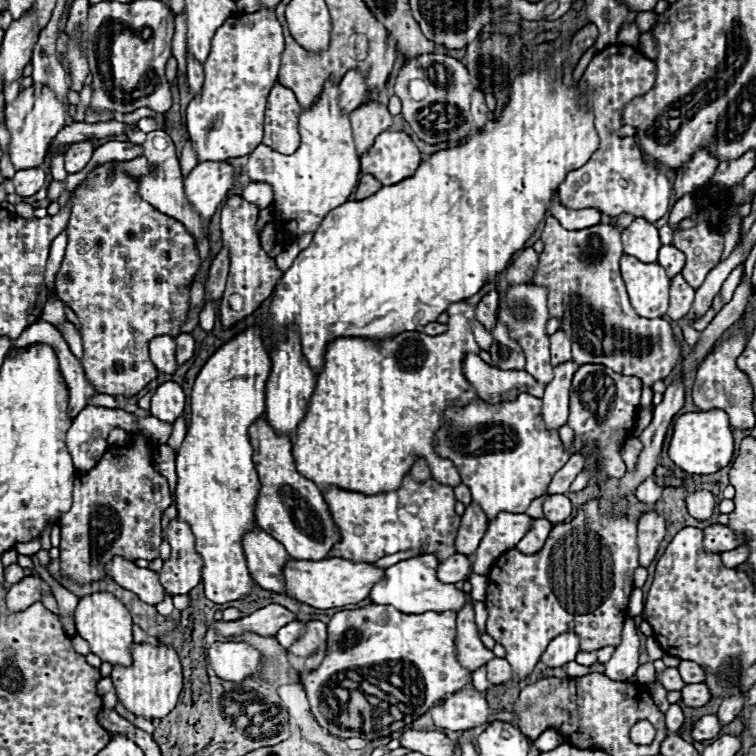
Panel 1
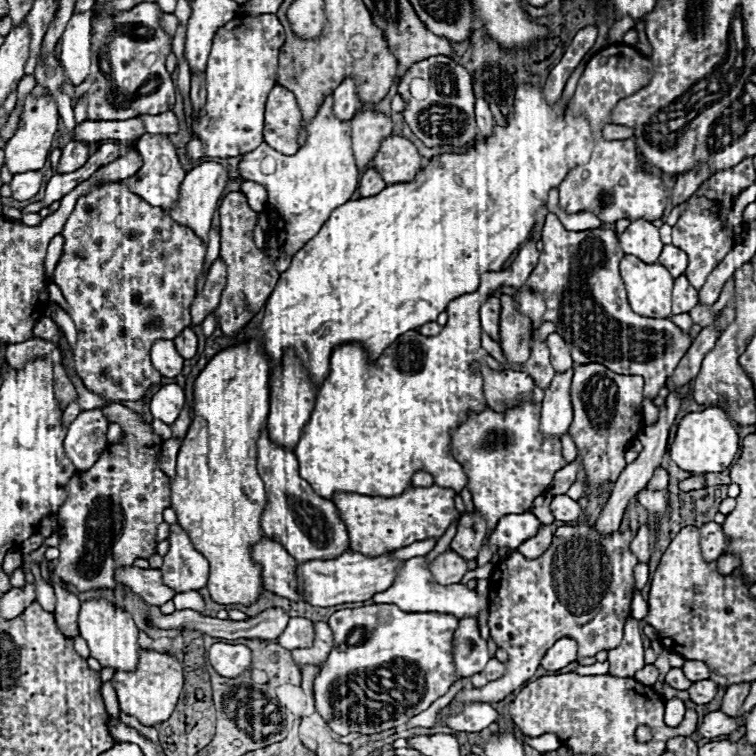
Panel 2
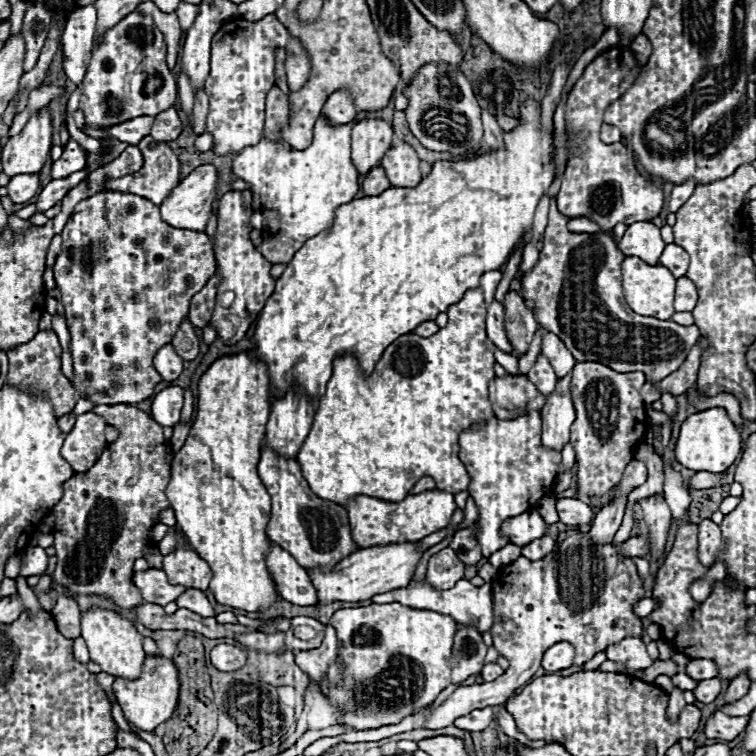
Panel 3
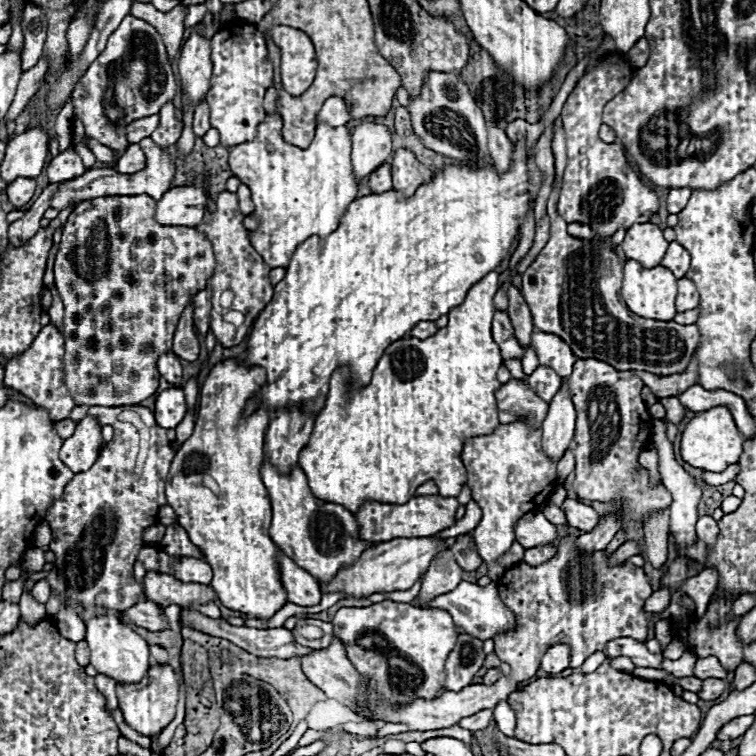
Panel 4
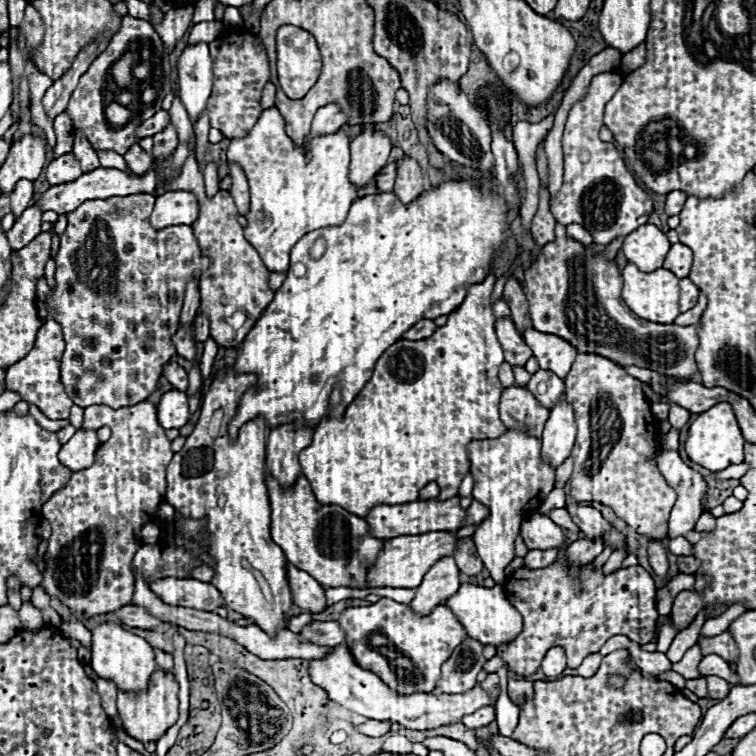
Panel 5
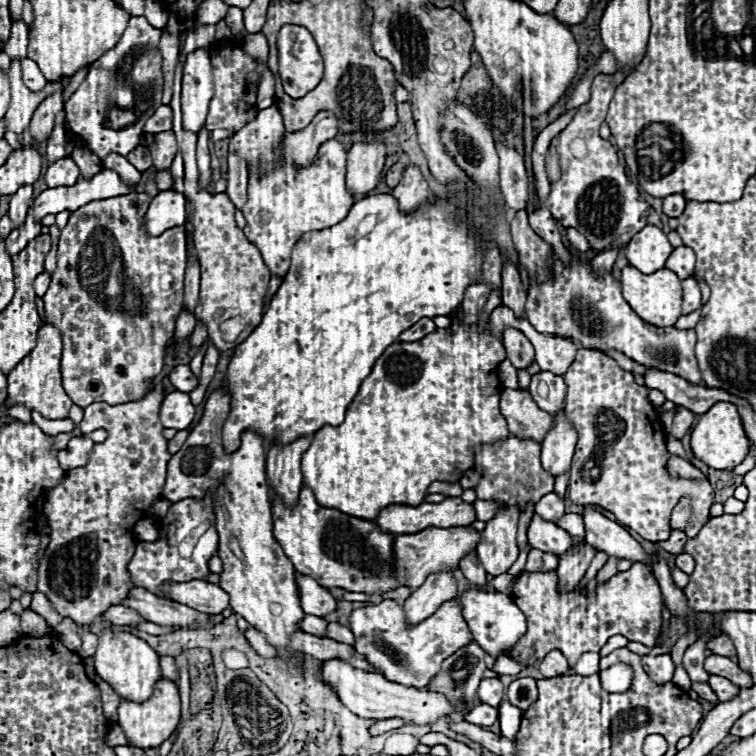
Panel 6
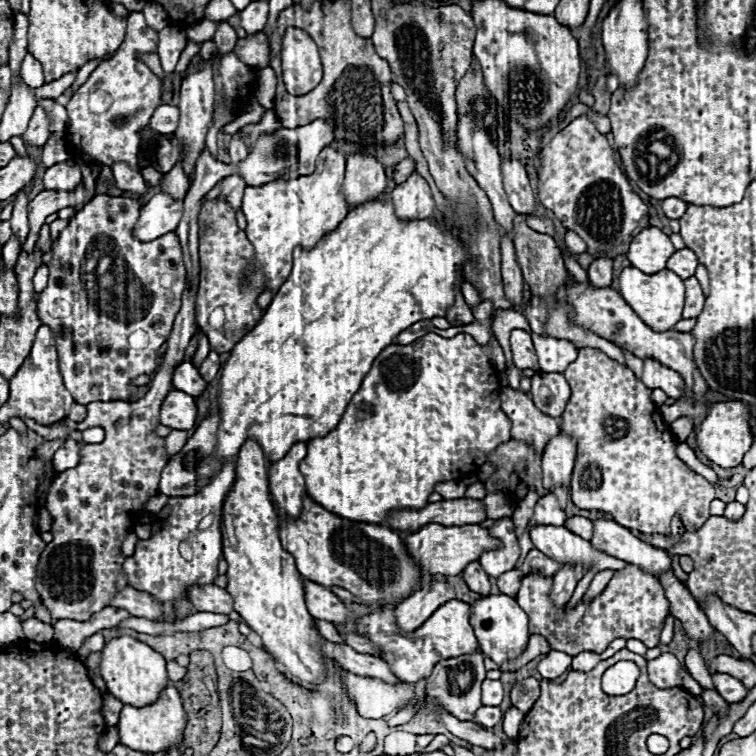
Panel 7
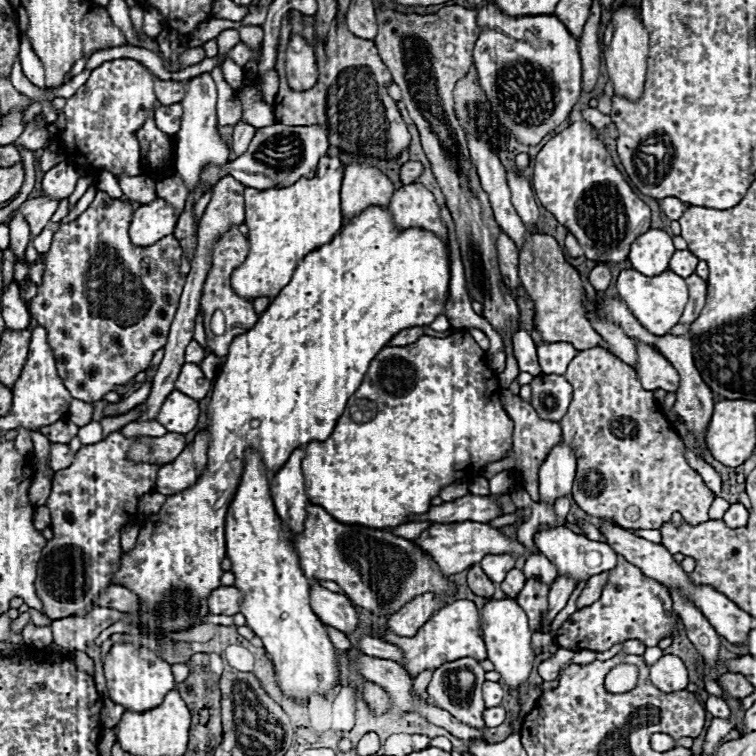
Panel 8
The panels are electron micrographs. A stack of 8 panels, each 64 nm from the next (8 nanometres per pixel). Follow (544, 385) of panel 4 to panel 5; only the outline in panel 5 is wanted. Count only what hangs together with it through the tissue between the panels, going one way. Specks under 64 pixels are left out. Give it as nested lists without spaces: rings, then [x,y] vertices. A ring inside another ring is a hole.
[[[538,370],[536,374],[532,374],[526,388],[534,394],[534,398],[540,402],[540,406],[552,410],[558,404],[560,396],[564,394],[564,380],[554,376],[552,372]]]

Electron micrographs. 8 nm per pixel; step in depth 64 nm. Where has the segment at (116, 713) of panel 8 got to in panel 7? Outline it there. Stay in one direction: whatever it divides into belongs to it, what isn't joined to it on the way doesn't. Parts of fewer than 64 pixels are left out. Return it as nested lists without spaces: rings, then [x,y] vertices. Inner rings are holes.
[[[108,692],[104,694],[104,706],[102,706],[102,716],[106,720],[106,726],[116,726],[118,724],[118,716],[120,716],[120,710],[122,710],[122,702],[120,700],[114,700]]]

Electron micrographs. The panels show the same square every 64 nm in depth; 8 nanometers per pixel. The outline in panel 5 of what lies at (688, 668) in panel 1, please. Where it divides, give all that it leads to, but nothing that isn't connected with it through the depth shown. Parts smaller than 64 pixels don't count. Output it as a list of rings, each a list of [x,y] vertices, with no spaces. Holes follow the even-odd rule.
[[[710,654],[710,656],[704,656],[698,670],[702,672],[702,676],[722,676],[724,680],[730,680],[732,686],[738,686],[740,684],[740,678],[734,670],[734,666],[730,666],[724,658],[716,656],[716,654]]]

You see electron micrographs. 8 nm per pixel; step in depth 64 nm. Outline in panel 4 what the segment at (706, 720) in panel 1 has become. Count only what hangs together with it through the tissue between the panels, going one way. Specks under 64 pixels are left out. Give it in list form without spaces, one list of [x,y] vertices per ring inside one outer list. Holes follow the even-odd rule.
[[[740,716],[740,718],[734,718],[730,720],[728,724],[722,726],[722,730],[718,732],[718,740],[734,740],[738,736],[742,736],[754,722],[754,716]]]

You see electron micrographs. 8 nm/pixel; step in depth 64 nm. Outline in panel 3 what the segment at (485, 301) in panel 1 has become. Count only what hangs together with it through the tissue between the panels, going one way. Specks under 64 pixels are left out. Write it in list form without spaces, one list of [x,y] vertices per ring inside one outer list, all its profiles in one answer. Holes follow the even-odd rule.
[[[492,302],[490,308],[488,308],[486,332],[488,332],[488,338],[494,342],[496,348],[500,348],[506,354],[514,352],[514,348],[512,348],[512,344],[508,340],[506,328],[504,328],[504,306],[500,302]]]

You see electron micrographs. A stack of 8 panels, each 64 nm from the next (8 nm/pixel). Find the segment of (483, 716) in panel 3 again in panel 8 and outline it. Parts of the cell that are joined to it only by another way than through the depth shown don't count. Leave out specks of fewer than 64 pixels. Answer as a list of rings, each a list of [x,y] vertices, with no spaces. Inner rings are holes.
[[[498,706],[498,708],[486,708],[484,710],[484,720],[486,720],[488,728],[496,728],[496,726],[500,726],[506,720],[506,710],[502,706]]]

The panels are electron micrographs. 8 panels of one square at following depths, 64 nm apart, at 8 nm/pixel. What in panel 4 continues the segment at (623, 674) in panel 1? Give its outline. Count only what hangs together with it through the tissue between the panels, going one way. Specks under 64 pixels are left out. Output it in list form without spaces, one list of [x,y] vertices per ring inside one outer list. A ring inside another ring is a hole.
[[[616,638],[606,644],[606,654],[616,658],[616,656],[628,656],[632,662],[640,668],[660,668],[664,656],[662,654],[652,654],[644,646],[644,642],[630,640],[630,638]]]

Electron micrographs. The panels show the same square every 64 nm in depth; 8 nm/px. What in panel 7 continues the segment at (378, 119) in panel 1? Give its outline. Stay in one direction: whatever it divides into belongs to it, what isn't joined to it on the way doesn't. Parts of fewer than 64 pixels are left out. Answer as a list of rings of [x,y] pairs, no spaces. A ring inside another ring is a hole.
[[[352,154],[346,158],[346,178],[342,194],[350,210],[364,202],[382,198],[386,186],[388,178],[382,164],[374,156]]]

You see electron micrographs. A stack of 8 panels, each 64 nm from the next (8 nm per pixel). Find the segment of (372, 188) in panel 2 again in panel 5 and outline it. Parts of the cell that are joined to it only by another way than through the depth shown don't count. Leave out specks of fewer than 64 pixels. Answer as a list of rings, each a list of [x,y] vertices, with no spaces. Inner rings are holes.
[[[392,162],[388,164],[386,168],[382,168],[382,172],[376,176],[376,186],[382,190],[382,192],[392,192],[392,186],[396,182],[396,168],[398,164]]]

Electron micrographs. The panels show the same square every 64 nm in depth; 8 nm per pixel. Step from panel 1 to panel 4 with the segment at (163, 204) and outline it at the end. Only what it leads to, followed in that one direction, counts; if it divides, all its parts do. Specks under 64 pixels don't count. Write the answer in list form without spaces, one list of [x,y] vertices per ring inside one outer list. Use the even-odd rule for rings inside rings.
[[[146,138],[140,142],[144,154],[146,154],[146,168],[136,174],[120,174],[113,168],[94,168],[86,170],[82,176],[74,180],[66,180],[58,186],[54,196],[50,198],[50,208],[68,208],[74,204],[80,204],[84,200],[92,200],[98,196],[136,196],[136,194],[148,194],[154,196],[154,200],[160,200],[164,192],[170,190],[170,182],[174,178],[174,162],[168,152],[160,150],[152,138]]]

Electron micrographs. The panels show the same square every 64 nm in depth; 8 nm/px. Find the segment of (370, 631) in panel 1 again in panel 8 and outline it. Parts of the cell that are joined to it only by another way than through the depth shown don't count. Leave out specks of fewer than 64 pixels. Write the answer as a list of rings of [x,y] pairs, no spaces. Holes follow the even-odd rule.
[[[454,600],[440,608],[418,632],[418,636],[410,640],[402,640],[400,636],[394,636],[390,630],[382,630],[380,638],[384,642],[396,644],[398,648],[404,650],[404,668],[410,672],[412,678],[416,678],[424,670],[434,670],[440,668],[446,662],[452,662],[454,658],[476,658],[476,660],[486,660],[486,646],[480,634],[480,612],[472,600]]]

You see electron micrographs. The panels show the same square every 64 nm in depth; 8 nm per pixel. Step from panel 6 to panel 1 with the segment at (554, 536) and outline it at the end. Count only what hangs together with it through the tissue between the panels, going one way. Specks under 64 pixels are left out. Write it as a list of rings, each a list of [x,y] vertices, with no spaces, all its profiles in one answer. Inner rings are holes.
[[[502,512],[494,522],[488,524],[486,536],[480,542],[478,552],[474,554],[476,560],[474,560],[472,570],[476,574],[486,576],[494,560],[498,560],[502,552],[514,548],[518,540],[522,540],[522,536],[530,532],[530,528],[532,528],[532,518],[528,514]]]

